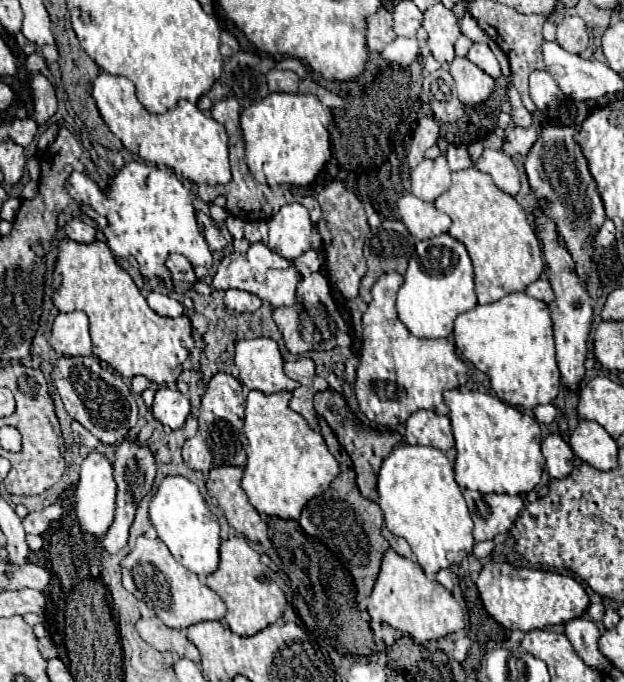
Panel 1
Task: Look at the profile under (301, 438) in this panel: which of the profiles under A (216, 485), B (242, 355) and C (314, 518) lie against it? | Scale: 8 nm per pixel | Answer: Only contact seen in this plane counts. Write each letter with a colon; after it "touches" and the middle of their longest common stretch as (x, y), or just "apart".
A: touches (247, 496)
B: touches (268, 394)
C: touches (332, 480)

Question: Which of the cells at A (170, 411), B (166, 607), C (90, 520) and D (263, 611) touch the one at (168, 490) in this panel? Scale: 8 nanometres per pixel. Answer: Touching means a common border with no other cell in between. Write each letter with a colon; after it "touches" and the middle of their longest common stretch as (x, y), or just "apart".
A: apart
B: touches (177, 560)
C: apart
D: touches (218, 564)

